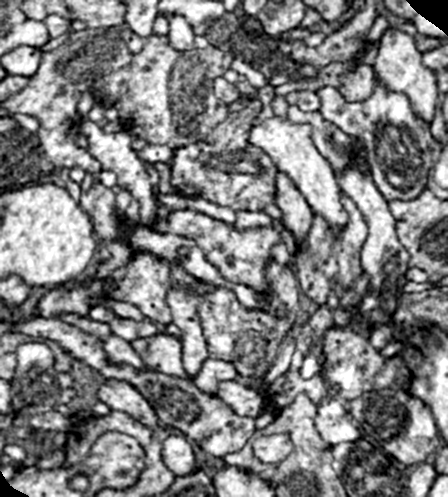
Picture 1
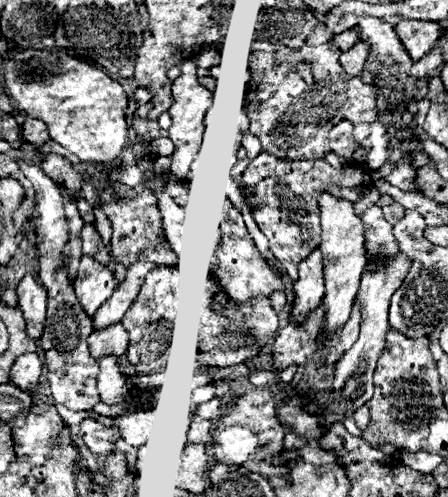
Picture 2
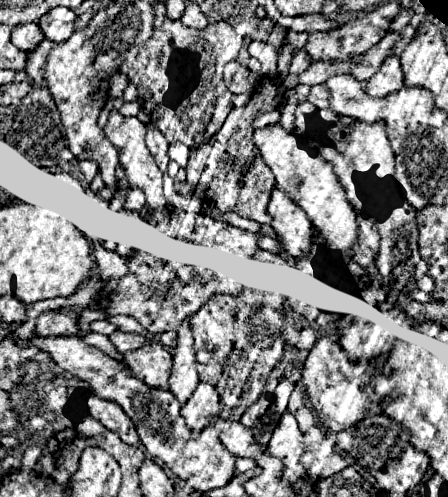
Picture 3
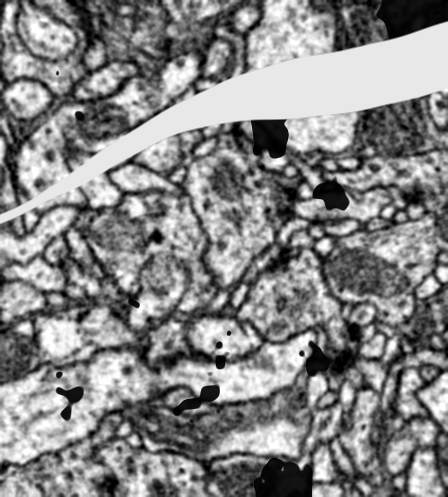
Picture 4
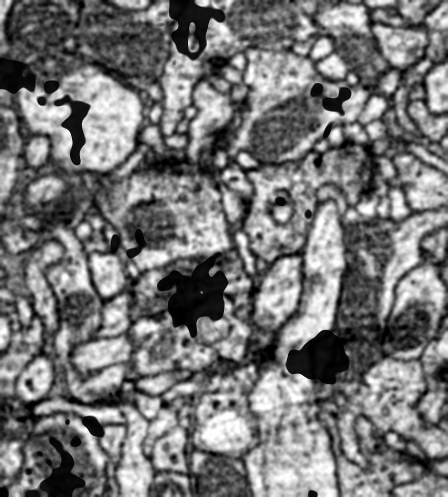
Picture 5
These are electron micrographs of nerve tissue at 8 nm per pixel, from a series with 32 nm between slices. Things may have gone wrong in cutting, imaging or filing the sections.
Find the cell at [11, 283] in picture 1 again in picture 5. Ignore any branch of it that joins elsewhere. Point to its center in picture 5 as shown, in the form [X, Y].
[36, 155]

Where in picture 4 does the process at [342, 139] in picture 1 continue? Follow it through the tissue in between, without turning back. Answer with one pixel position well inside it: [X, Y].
[316, 386]

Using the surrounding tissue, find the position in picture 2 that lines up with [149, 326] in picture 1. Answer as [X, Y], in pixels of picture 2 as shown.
[107, 255]

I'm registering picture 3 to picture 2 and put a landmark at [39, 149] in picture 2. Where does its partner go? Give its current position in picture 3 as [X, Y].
[26, 318]

